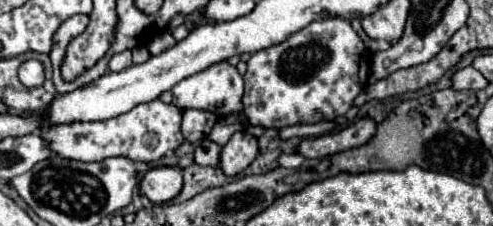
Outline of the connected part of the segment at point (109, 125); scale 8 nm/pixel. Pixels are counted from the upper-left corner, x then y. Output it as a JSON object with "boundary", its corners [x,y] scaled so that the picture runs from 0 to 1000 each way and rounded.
{"boundary":[[[325,438],[276,465],[268,491],[199,544],[110,553],[110,571],[81,571],[81,597],[101,624],[114,686],[154,712],[211,712],[219,695],[260,695],[276,721],[320,712],[341,668],[361,659],[377,615],[369,597],[369,482],[337,465]]]}

